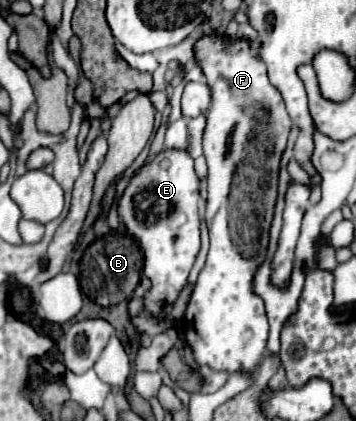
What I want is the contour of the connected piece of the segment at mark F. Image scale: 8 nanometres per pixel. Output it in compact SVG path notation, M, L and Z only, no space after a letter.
M209 33L195 43L193 53L211 89L211 107L205 113L207 125L203 131L203 151L209 165L209 175L207 175L209 195L207 195L205 219L209 227L211 247L207 253L207 263L195 283L195 291L191 293L187 313L183 319L183 329L199 365L207 363L211 369L217 371L225 369L229 373L235 371L253 373L263 357L265 341L269 335L265 305L263 299L253 291L253 279L259 265L263 265L263 261L267 259L269 229L277 203L279 165L293 123L283 105L281 93L267 79L263 61L251 53L249 41L219 33Z

